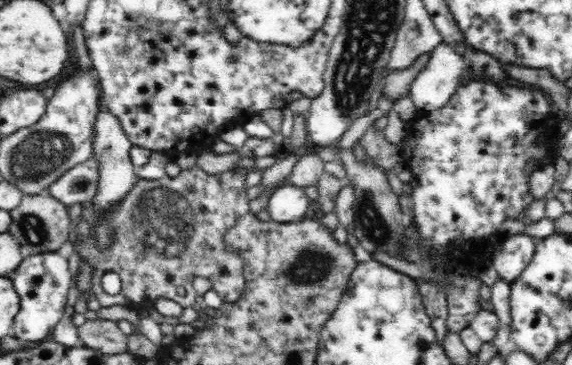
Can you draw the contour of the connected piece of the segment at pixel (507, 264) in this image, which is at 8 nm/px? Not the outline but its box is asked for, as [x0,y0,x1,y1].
[491,233,536,282]

